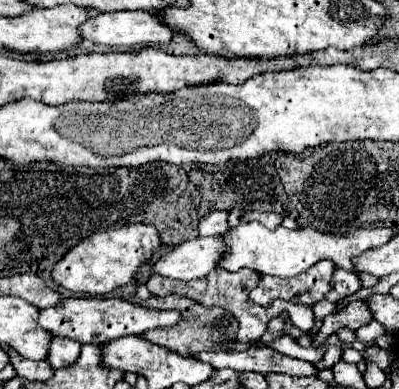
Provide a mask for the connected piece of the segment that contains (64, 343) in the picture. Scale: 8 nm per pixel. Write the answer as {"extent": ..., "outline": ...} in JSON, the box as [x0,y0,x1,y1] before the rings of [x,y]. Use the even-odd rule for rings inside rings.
{"extent":[46,337,82,369],"outline":[[[52,337],[46,363],[50,363],[54,369],[72,365],[72,361],[76,361],[76,357],[80,355],[80,347],[82,345],[76,345],[76,341],[68,341],[68,337]]]}

